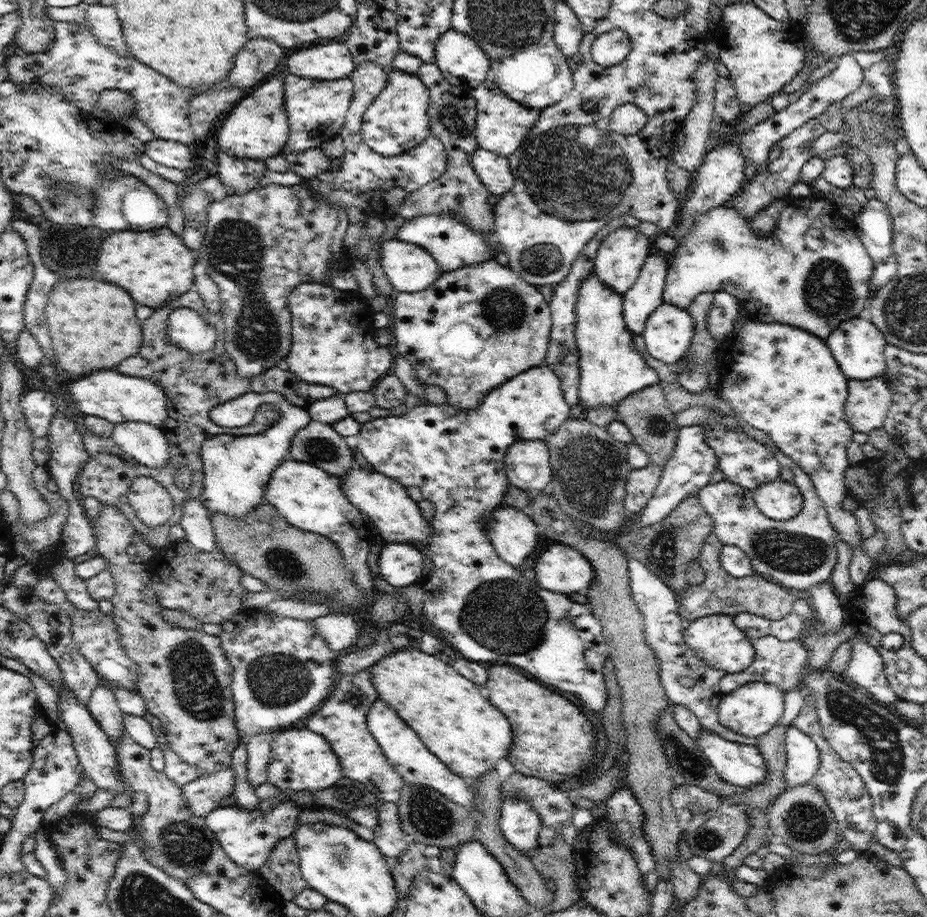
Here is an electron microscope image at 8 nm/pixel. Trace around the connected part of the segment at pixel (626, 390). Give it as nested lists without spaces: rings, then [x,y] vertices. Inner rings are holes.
[[[594,270],[577,292],[574,337],[579,353],[579,402],[584,410],[596,405],[617,408],[628,394],[658,383],[657,373],[646,364],[633,342],[633,335],[623,320],[623,299],[606,285]]]

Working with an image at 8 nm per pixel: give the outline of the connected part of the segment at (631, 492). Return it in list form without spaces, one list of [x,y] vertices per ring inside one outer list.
[[[650,461],[642,469],[632,469],[626,481],[624,506],[630,514],[642,512],[642,508],[650,501],[660,482],[663,468]]]

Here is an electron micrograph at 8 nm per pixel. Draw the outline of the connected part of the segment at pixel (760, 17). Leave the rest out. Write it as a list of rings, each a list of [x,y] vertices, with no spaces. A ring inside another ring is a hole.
[[[736,2],[725,6],[722,20],[713,33],[720,50],[719,59],[728,68],[737,98],[745,109],[768,102],[768,97],[780,93],[784,85],[804,68],[804,47],[808,40],[802,26],[792,19],[776,20],[754,2]]]

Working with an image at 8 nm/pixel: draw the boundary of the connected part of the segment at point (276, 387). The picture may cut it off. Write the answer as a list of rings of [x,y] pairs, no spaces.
[[[277,366],[270,368],[260,376],[254,377],[251,380],[250,390],[260,393],[268,391],[280,393],[286,400],[290,400],[292,404],[303,409],[307,409],[312,402],[322,400],[322,398],[330,398],[336,394],[334,388],[300,382],[292,372],[282,370]]]

